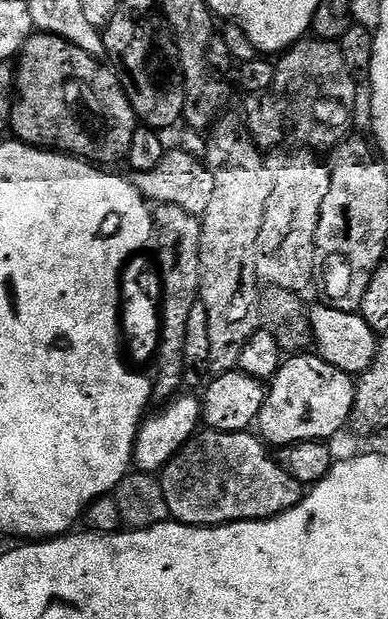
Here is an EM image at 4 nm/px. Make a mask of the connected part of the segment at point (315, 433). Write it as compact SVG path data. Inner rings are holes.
M317 355L287 356L269 382L266 402L256 422L257 432L270 447L296 445L304 441L329 442L330 437L347 428L355 392L355 378L332 367L324 358Z

